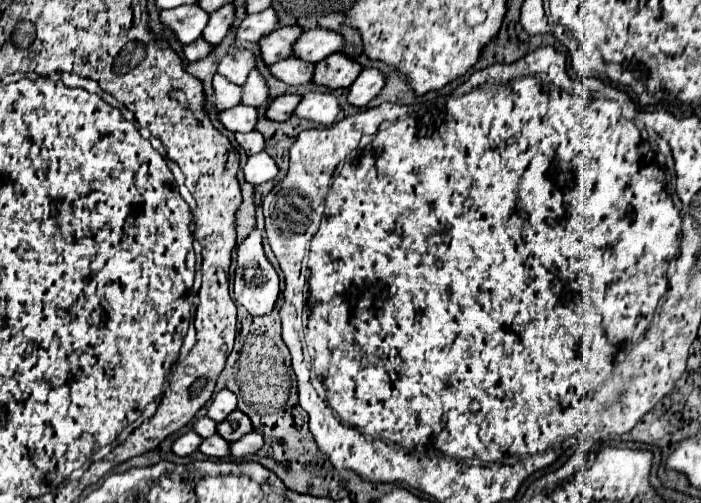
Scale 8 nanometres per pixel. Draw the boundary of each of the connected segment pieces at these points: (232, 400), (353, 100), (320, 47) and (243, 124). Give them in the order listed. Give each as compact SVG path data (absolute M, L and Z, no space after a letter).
M220 390L212 402L212 406L208 408L208 416L214 418L216 422L222 422L226 420L226 416L230 412L234 412L238 406L238 400L236 400L236 394L232 390Z
M364 68L356 82L350 86L348 100L354 106L366 106L386 86L386 76L378 68Z
M312 28L304 32L304 36L300 36L296 44L296 58L318 64L318 60L324 60L334 52L340 52L344 44L346 38L340 32L328 28Z
M238 104L230 110L220 112L218 120L232 132L252 132L258 122L258 110L254 106Z

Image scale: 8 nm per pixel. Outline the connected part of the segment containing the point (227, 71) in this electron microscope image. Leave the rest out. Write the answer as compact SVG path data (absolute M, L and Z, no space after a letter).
M234 50L222 58L218 64L218 72L224 74L228 80L234 80L234 84L244 84L248 74L254 70L256 56L250 50Z

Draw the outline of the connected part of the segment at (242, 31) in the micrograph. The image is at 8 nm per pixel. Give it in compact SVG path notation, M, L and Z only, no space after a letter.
M268 8L266 12L258 12L258 14L250 14L238 28L238 40L248 40L248 42L258 42L264 36L268 36L270 32L274 32L278 28L278 14L274 12L274 8Z

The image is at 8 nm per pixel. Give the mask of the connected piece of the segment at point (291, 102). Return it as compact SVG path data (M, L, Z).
M292 94L278 96L278 98L268 106L266 116L268 116L270 120L284 122L284 120L288 120L288 118L294 114L294 110L296 110L296 106L300 104L300 100L302 100L302 96L292 96Z

